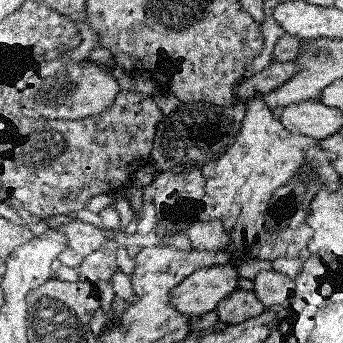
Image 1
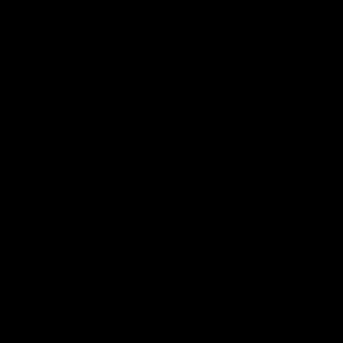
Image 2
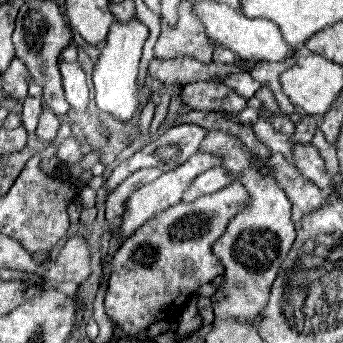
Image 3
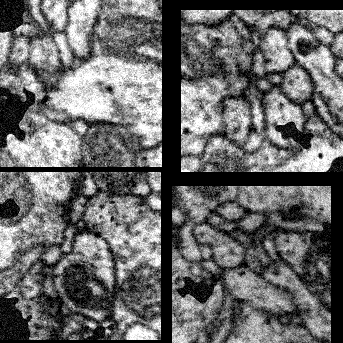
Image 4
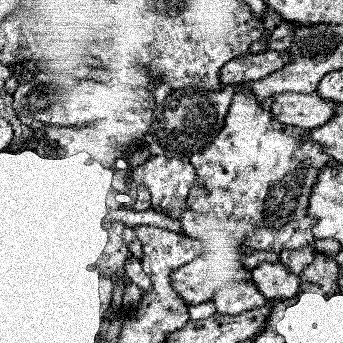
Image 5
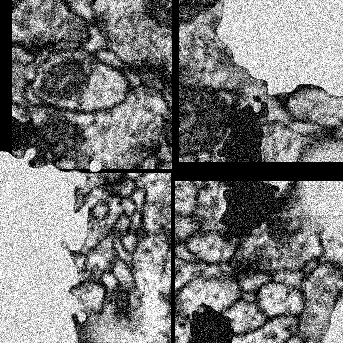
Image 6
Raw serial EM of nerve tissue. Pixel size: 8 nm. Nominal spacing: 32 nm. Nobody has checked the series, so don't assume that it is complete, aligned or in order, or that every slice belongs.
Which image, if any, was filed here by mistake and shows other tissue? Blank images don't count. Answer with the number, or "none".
3

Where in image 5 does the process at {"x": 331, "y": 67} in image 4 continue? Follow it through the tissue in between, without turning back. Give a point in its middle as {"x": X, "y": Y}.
{"x": 218, "y": 335}

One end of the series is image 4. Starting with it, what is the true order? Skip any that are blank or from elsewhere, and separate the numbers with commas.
4, 6, 1, 5

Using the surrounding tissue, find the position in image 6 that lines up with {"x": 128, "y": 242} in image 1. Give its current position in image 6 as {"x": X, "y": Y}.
{"x": 122, "y": 233}

